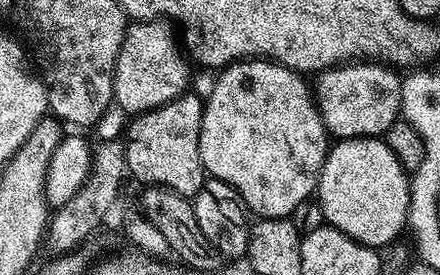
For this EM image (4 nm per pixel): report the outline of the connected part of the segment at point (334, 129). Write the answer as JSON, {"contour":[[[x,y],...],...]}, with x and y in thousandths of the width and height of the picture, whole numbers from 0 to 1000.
{"contour":[[[791,225],[723,265],[718,291],[725,295],[711,305],[711,356],[745,484],[770,509],[861,502],[880,484],[884,458],[909,433],[916,385],[916,298],[909,265],[898,262],[905,258],[895,244],[873,240],[861,225]]]}

